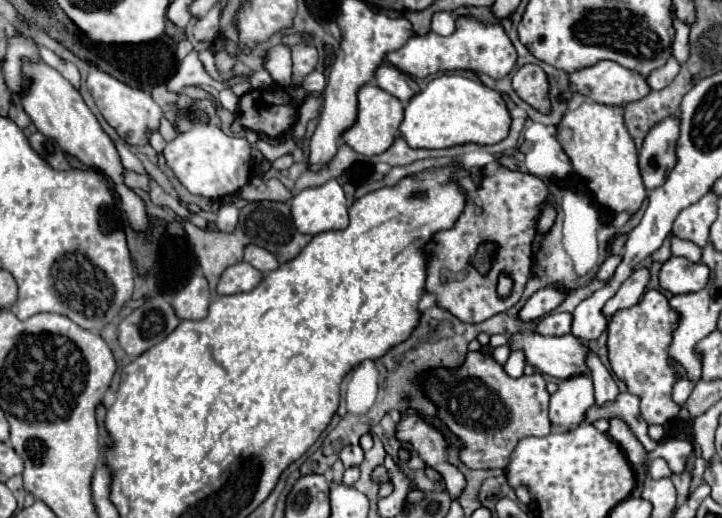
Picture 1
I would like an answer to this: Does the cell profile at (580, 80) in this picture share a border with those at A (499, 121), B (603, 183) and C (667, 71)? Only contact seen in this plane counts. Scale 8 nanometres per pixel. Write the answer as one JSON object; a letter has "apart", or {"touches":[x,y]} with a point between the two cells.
{"A":"apart","B":{"touches":[602,103]},"C":{"touches":[647,83]}}

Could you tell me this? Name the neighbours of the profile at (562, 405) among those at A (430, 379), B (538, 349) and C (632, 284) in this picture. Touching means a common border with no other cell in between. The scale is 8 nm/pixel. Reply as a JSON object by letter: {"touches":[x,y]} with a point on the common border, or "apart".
{"A":{"touches":[547,411]},"B":{"touches":[573,375]},"C":"apart"}

